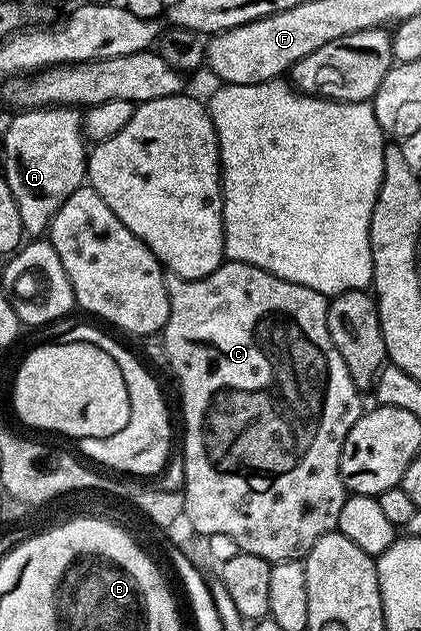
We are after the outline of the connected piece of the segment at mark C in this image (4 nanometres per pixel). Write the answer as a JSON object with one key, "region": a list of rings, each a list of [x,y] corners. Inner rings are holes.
{"region":[[[235,260],[223,262],[216,271],[199,280],[185,280],[179,276],[167,275],[166,293],[170,299],[170,313],[160,340],[165,345],[165,359],[174,371],[178,388],[182,391],[182,420],[186,423],[185,519],[190,519],[191,526],[202,538],[209,538],[212,534],[236,538],[236,546],[241,551],[264,558],[271,565],[287,560],[301,561],[320,537],[338,527],[340,506],[344,506],[348,495],[338,469],[340,454],[348,430],[352,430],[364,411],[362,400],[358,397],[361,396],[360,389],[352,382],[348,366],[344,358],[340,358],[340,350],[336,350],[328,334],[327,297],[308,286],[281,280],[263,268],[241,264]]]}

